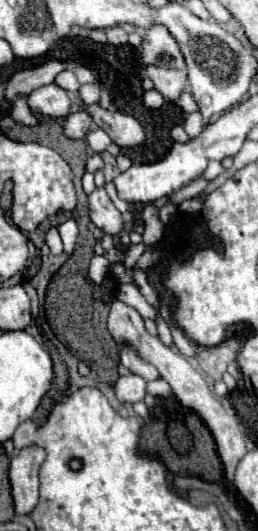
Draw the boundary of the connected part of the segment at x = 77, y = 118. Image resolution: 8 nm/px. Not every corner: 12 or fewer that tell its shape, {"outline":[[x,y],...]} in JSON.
{"outline":[[85,110],[69,114],[63,124],[69,138],[83,138],[93,128]]}

